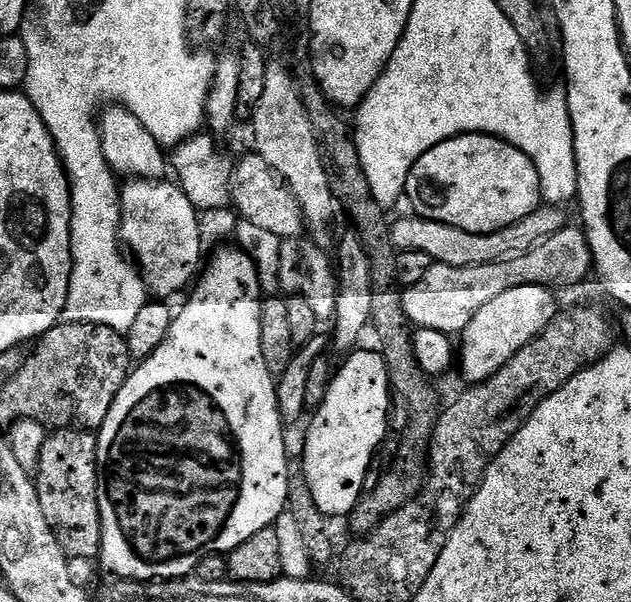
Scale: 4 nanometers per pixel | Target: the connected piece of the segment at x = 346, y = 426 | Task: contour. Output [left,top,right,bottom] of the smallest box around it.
[300,348,390,520]

